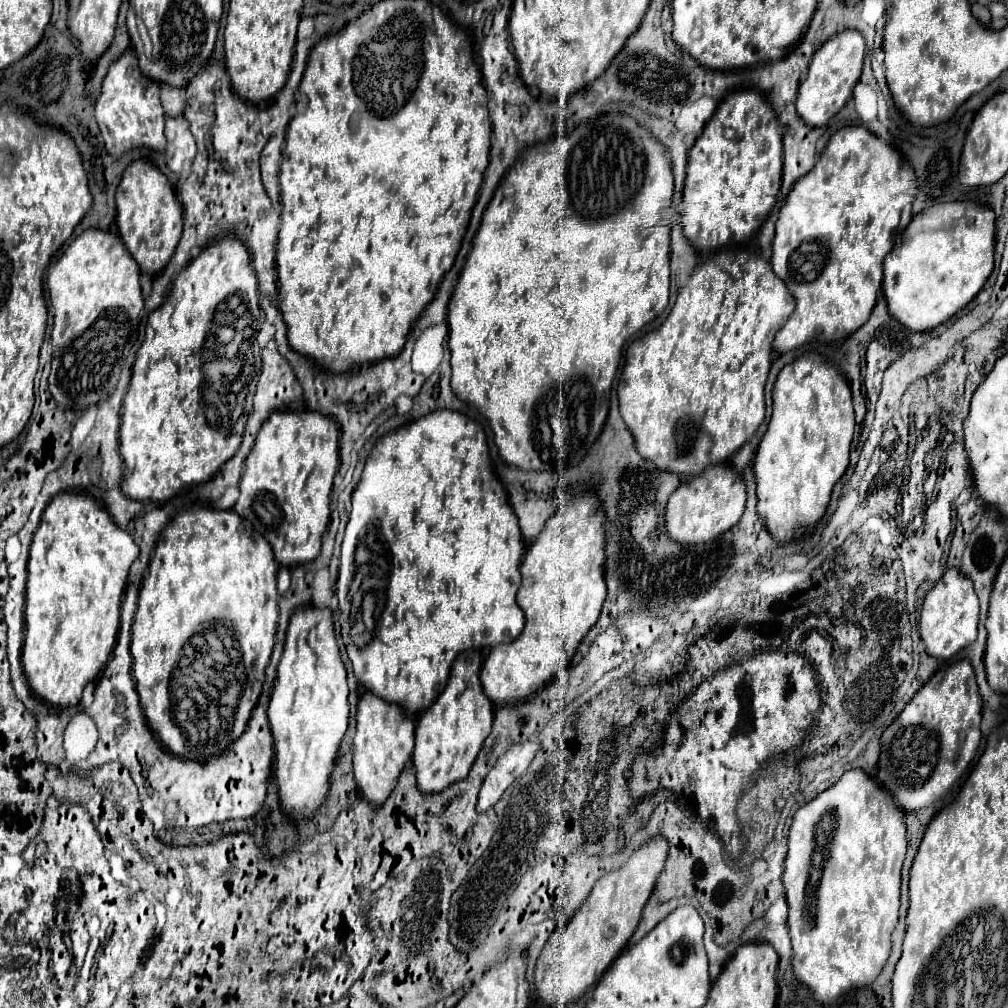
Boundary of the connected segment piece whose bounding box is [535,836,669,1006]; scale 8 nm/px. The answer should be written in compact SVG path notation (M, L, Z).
M657 836L639 848L627 864L599 878L593 892L575 912L571 922L545 944L535 966L537 998L543 1006L575 1002L599 980L599 976L603 976L635 932L643 906L649 900L655 880L667 860L667 852L667 840Z

